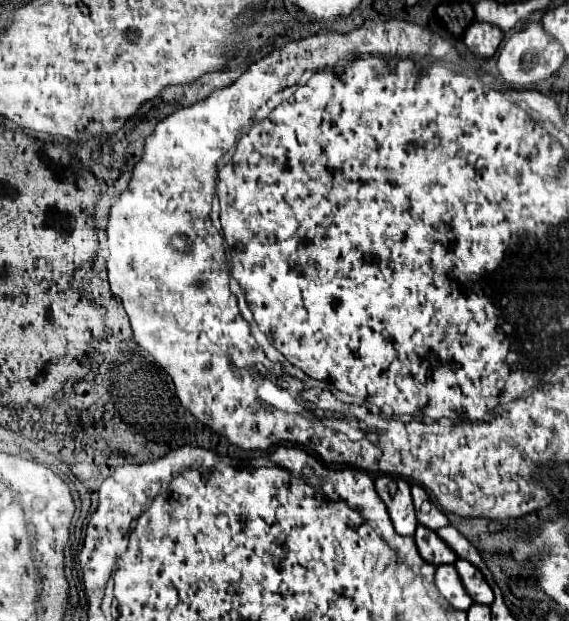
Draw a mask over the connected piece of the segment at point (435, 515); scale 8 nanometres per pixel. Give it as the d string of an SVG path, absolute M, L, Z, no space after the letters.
M431 507L431 511L429 511L427 515L421 515L421 513L417 511L417 521L419 521L423 527L433 529L433 531L437 531L437 529L441 529L441 527L449 525L449 521L447 521L445 513L441 513L437 507Z

